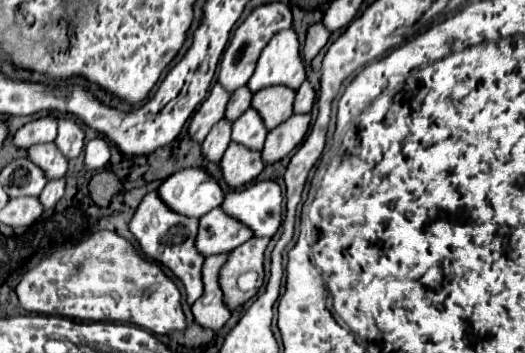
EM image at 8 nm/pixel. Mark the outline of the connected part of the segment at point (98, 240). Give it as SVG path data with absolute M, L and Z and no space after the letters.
M100 230L76 246L56 250L30 268L16 286L20 306L28 312L68 316L88 322L130 322L154 334L186 330L182 292L162 268L146 260L136 246L110 230Z

